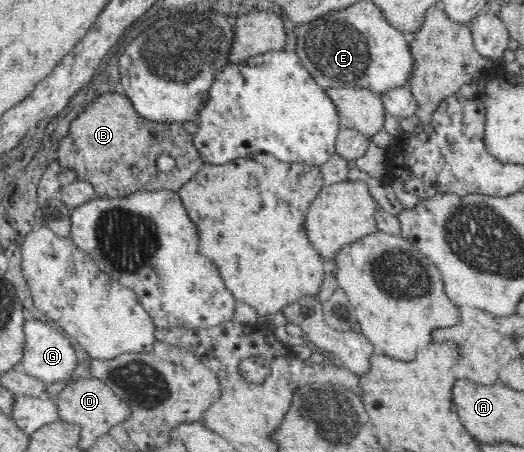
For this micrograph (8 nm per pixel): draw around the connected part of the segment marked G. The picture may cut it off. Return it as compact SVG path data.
M37 318L26 319L23 324L26 337L23 356L21 356L21 365L25 371L33 377L44 381L46 385L57 381L69 380L77 364L75 349L65 334L50 322L45 324L44 320Z

